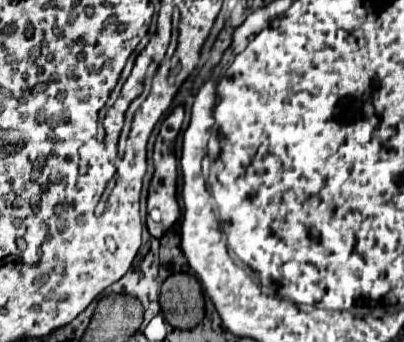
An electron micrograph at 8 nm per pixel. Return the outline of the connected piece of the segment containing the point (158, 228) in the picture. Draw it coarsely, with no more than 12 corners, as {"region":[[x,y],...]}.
{"region":[[176,107],[160,125],[148,231],[160,239],[180,219],[174,145],[184,121]]}

